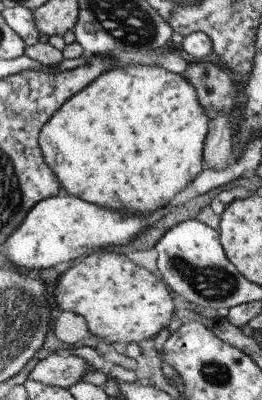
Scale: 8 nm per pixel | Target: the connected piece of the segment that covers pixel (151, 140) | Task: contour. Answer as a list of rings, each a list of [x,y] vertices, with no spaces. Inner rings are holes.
[[[156,65],[117,66],[102,74],[66,102],[66,108],[42,127],[42,152],[57,176],[61,190],[70,196],[106,207],[128,217],[160,214],[170,208],[170,200],[180,194],[204,168],[205,140],[209,115],[202,108],[197,89],[178,73]]]

